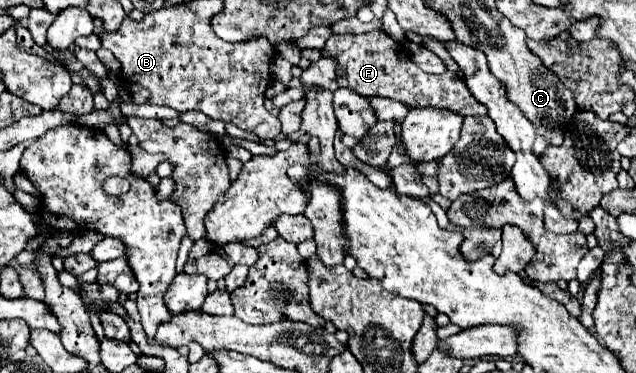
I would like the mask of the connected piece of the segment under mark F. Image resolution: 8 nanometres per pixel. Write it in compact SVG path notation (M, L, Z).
M370 31L364 35L332 35L322 49L324 57L338 61L338 85L356 91L358 95L380 95L404 103L406 107L438 107L460 115L486 115L486 105L478 105L466 83L452 71L444 75L430 75L418 69L410 57L396 53L396 43L384 31Z

